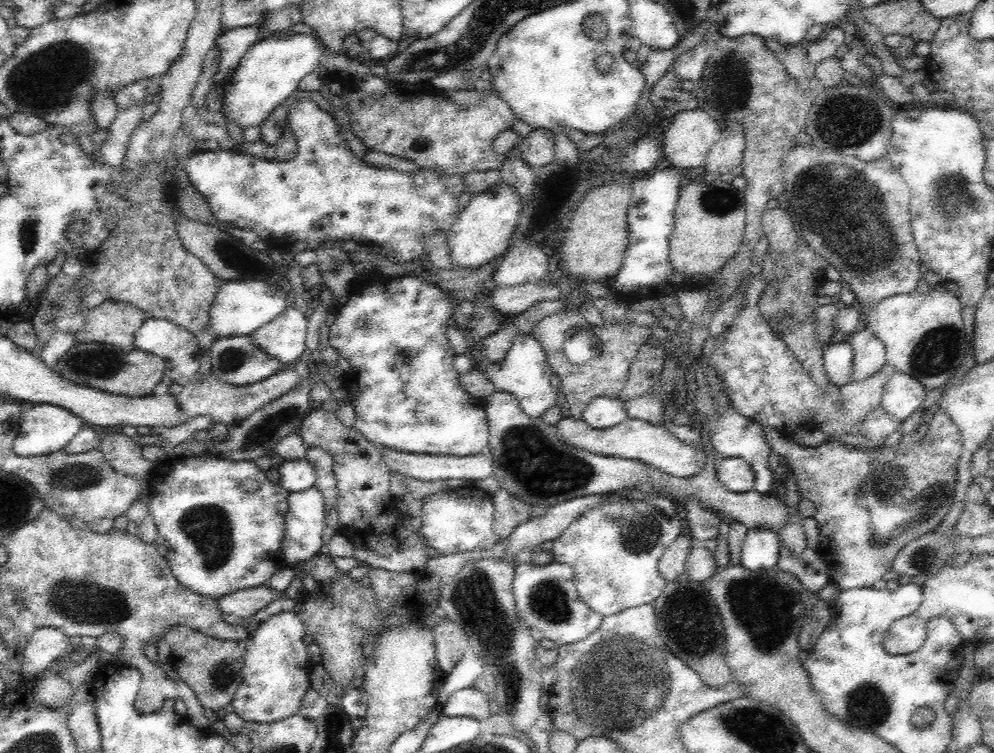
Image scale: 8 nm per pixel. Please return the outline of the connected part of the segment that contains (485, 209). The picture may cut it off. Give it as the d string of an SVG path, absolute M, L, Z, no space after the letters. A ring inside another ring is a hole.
M502 184L476 193L444 234L453 266L480 268L502 256L515 234L522 209L522 197L512 186Z

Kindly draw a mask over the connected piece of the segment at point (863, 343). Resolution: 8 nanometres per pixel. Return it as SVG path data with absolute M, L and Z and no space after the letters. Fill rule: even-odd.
M867 326L857 329L851 336L848 336L848 339L853 350L850 380L867 379L869 376L879 373L887 364L884 344Z

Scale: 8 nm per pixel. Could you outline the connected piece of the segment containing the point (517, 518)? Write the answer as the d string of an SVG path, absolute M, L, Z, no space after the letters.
M503 488L490 494L495 508L494 533L500 540L506 539L518 524L531 518L532 507Z

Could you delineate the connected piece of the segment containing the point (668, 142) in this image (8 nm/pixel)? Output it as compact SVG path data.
M684 110L674 115L663 129L665 165L674 168L696 168L701 170L712 145L721 137L721 130L713 116L704 110Z

